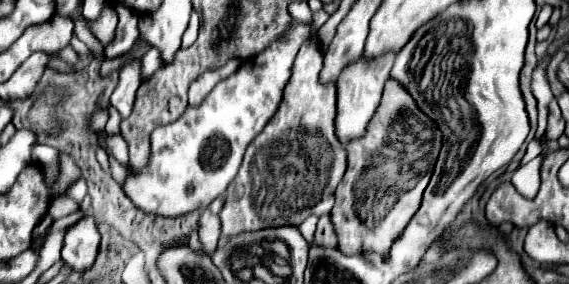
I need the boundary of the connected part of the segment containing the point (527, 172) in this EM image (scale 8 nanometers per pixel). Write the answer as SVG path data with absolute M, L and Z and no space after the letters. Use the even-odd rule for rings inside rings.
M537 156L535 160L531 160L529 164L521 166L515 174L513 174L513 186L517 188L517 192L525 198L535 198L537 190L539 190L539 168L541 168L541 156Z

